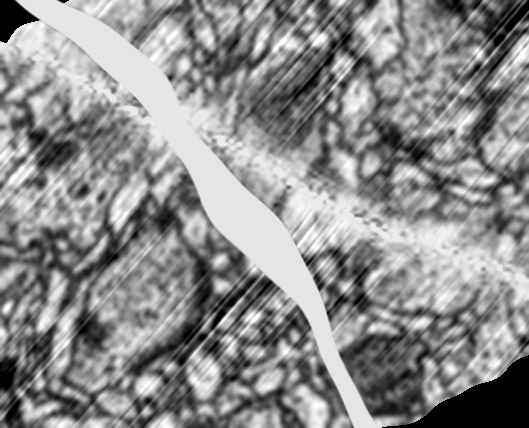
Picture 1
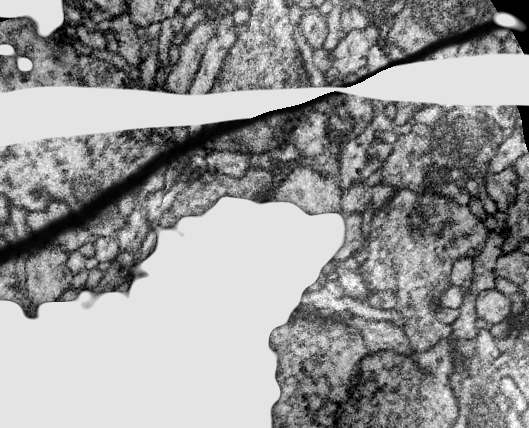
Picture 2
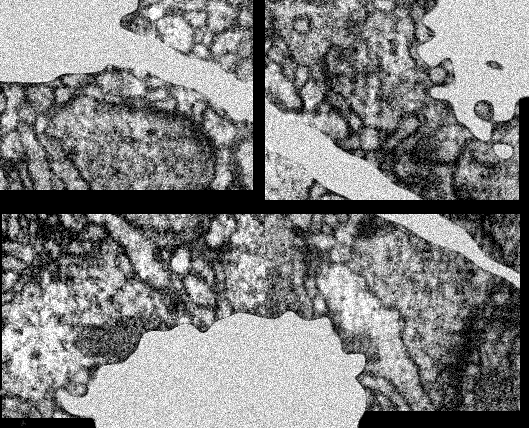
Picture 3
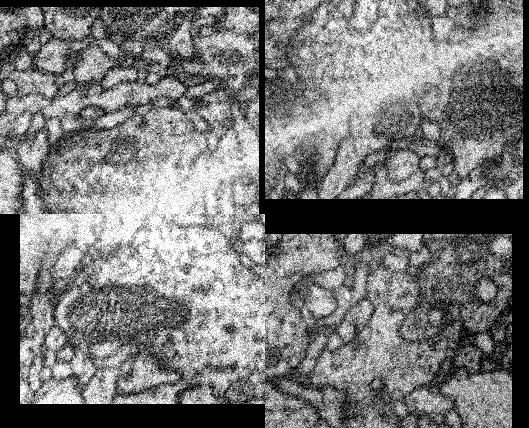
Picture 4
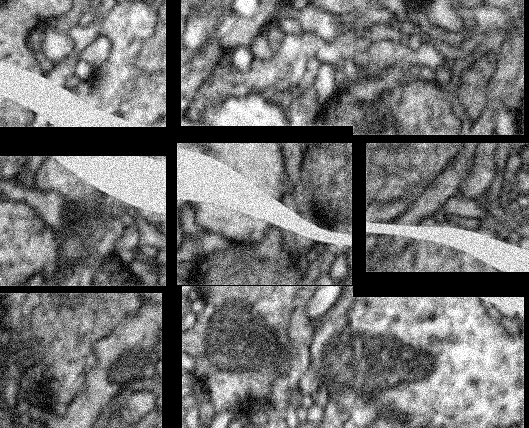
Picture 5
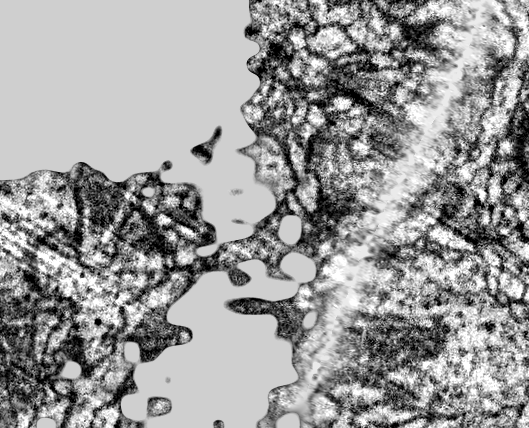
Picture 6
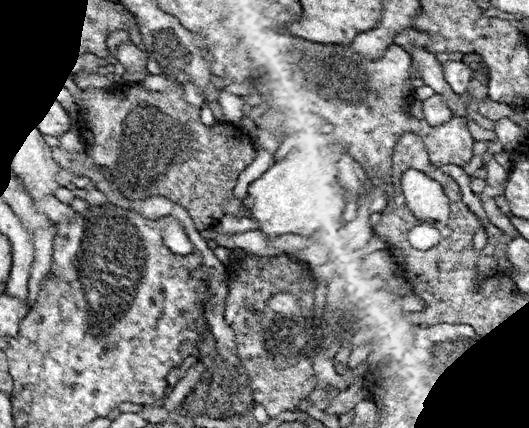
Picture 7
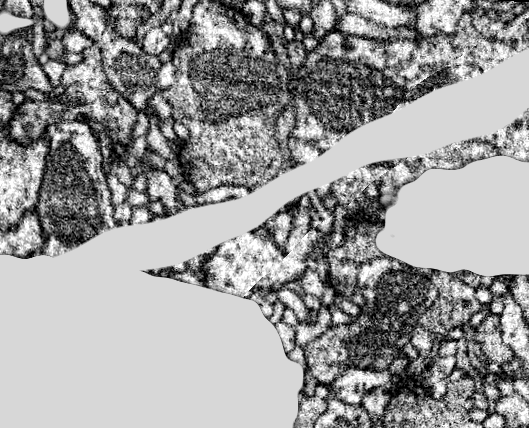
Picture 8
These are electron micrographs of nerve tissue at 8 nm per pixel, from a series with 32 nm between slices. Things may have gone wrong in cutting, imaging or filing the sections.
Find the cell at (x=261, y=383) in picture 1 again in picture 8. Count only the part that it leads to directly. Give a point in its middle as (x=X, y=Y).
(x=351, y=386)

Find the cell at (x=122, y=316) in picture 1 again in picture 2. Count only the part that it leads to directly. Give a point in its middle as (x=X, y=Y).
(x=256, y=80)

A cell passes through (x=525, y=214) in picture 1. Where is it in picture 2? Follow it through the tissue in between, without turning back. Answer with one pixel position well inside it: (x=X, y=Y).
(x=416, y=264)

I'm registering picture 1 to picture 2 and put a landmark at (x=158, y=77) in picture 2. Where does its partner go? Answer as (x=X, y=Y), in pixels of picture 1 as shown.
(x=43, y=274)

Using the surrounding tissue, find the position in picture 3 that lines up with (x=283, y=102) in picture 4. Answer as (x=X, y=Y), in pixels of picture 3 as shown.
(x=503, y=322)

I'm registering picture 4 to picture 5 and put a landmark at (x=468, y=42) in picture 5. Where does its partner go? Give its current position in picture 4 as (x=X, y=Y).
(x=208, y=71)

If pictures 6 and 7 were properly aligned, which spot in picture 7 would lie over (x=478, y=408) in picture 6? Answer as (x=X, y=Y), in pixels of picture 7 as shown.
(x=19, y=357)

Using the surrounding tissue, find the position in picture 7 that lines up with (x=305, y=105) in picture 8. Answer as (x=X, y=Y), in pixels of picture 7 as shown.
(x=134, y=220)

